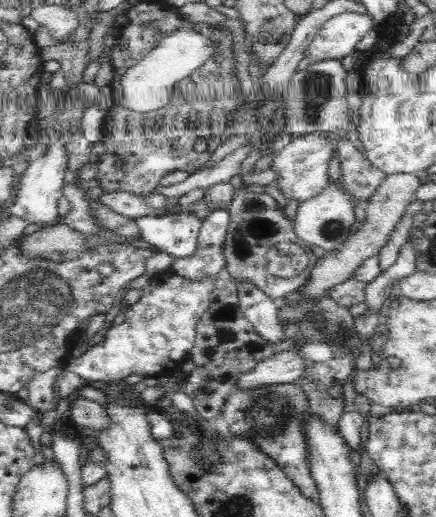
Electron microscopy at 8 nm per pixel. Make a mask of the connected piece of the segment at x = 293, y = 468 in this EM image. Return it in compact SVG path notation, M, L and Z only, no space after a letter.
M299 384L266 385L254 390L231 394L226 399L222 416L232 435L249 437L291 478L305 497L315 495L315 482L309 474L305 440L301 434L304 416L309 411L309 403Z

